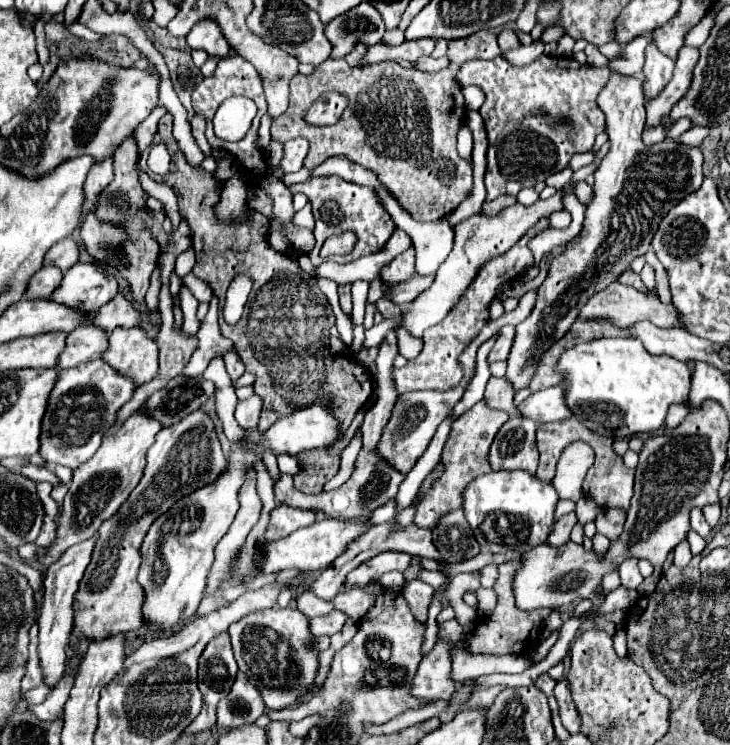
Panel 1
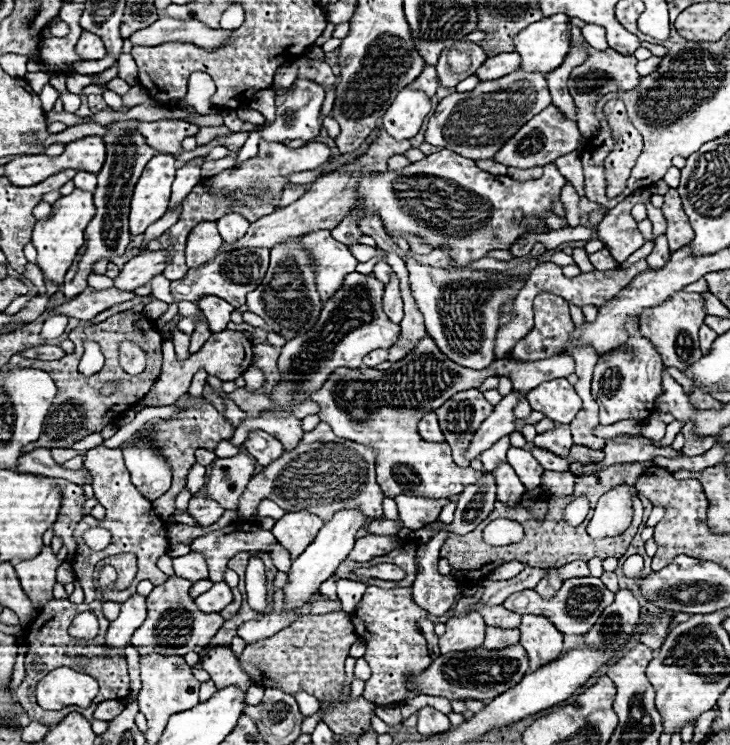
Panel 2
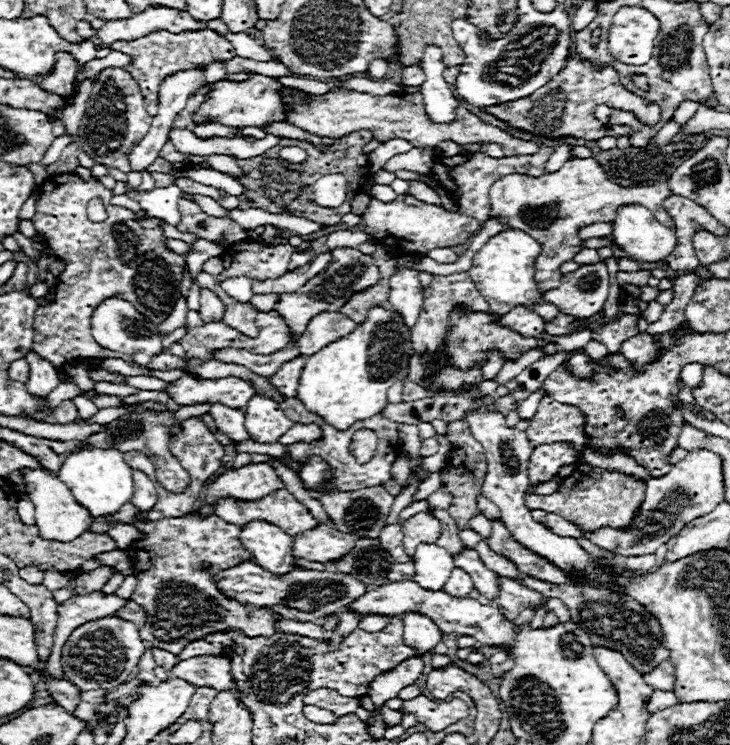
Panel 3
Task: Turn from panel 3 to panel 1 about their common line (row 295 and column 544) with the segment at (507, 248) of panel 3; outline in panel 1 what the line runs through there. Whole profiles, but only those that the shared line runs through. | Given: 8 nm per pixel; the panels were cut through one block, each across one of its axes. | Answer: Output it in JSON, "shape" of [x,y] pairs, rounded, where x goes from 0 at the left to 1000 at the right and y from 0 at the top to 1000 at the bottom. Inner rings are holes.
{"shape":[[[718,631],[671,634],[655,639],[636,658],[638,698],[663,741],[723,741],[748,728],[759,703],[764,663],[756,650],[737,644]]]}

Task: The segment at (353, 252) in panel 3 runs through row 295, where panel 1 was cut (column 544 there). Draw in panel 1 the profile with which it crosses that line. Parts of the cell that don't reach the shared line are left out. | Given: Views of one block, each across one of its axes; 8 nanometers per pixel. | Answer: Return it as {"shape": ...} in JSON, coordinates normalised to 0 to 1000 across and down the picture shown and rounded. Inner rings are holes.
{"shape":[[[838,97],[819,129],[819,142],[830,153],[838,196],[814,231],[814,268],[803,277],[797,311],[756,352],[729,421],[707,438],[690,505],[704,526],[723,521],[742,475],[781,443],[792,427],[792,416],[797,416],[816,392],[838,381],[871,344],[885,341],[904,295],[940,266],[940,260],[956,255],[964,242],[964,212],[959,199],[942,199],[926,191],[921,217],[912,217],[915,207],[888,207],[888,196],[882,196],[877,183],[885,150],[874,105]]]}

